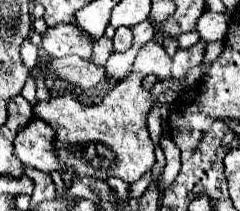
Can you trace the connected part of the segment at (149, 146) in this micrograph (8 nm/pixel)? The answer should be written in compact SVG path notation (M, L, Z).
M149 40L141 50L137 52L133 70L127 78L123 78L107 96L103 102L85 106L69 96L49 98L49 100L37 100L33 106L33 114L47 122L55 130L55 154L63 162L63 178L71 182L73 178L111 178L117 176L125 182L137 182L145 170L149 170L155 164L155 152L153 142L147 132L147 114L153 108L153 104L171 104L177 94L171 90L161 92L155 100L151 98L151 92L145 92L141 88L141 80L155 72L155 76L171 76L171 58L165 54L163 46L159 46L155 40Z

